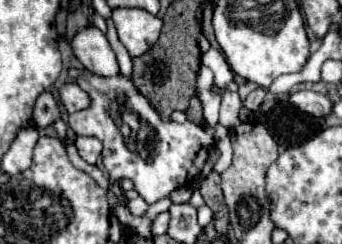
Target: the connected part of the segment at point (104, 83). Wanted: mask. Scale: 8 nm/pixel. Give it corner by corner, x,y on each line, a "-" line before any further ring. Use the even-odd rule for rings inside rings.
69,68
69,76
75,80
75,84
79,84
91,98
91,104
75,114
69,114
69,126
73,128
73,132
77,136
95,136
103,142
103,166
107,168
111,180
123,180
123,178
131,178
135,184
135,190
139,192
139,196
153,204
165,196
169,196
173,190
187,186
193,182
193,178
199,174
199,170
203,168
205,160
209,158
209,148
213,146
213,130
211,126
203,128
199,124
193,122
163,122
159,118
159,114
155,112
155,108
151,108
151,104
147,102
147,98
143,98
137,88
133,86
129,76
123,76
121,72
117,76
99,76
93,74
89,70
77,70
77,68
-
115,96
127,96
127,106
131,110
135,110
139,114
141,120
145,120
153,130
153,146
149,146
149,156
141,156
137,150
129,150
127,144
123,142
123,136
119,132
119,128
115,126
113,118
111,118
111,102

